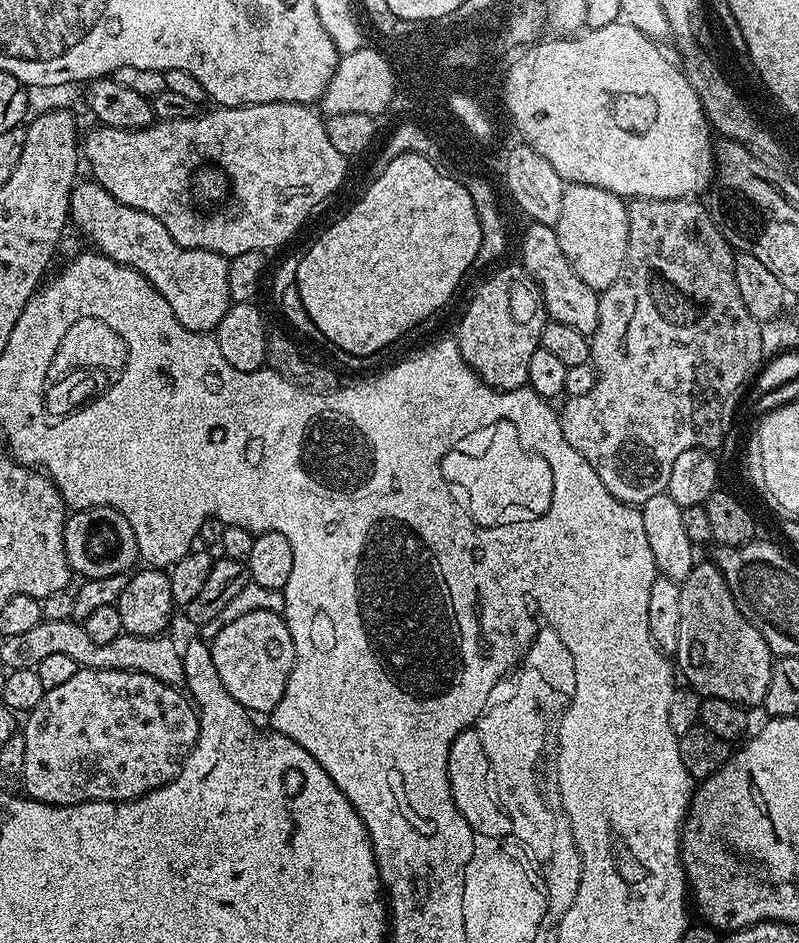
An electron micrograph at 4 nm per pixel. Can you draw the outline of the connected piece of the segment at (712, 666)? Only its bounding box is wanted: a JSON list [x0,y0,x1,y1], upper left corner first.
[674,562,774,706]

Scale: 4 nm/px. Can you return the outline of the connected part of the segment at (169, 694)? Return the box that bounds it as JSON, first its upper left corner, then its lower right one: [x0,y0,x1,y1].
[22,668,200,804]

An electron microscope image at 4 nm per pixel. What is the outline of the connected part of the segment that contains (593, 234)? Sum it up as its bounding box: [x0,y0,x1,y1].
[554,184,628,290]

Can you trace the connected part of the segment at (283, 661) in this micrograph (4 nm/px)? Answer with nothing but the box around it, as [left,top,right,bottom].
[210,610,296,714]

